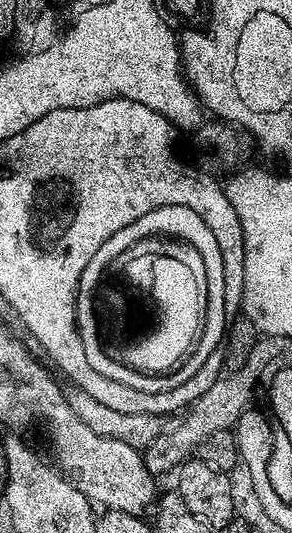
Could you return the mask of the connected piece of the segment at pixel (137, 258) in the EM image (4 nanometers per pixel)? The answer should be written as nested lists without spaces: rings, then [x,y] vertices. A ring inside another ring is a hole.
[[[163,207],[155,212],[147,212],[147,216],[139,216],[139,220],[135,220],[135,224],[127,224],[127,228],[119,231],[119,236],[129,236],[127,240],[123,238],[125,248],[113,248],[113,246],[103,244],[103,248],[99,248],[101,256],[99,256],[99,262],[95,264],[95,268],[85,270],[89,276],[97,276],[97,280],[83,294],[85,308],[89,306],[91,324],[77,324],[77,329],[80,330],[81,339],[87,348],[87,358],[91,360],[91,364],[95,368],[99,368],[99,372],[103,372],[103,376],[111,376],[111,380],[119,380],[123,384],[127,384],[131,388],[139,388],[143,392],[163,392],[167,388],[175,388],[175,384],[183,384],[183,380],[195,376],[195,372],[199,372],[199,368],[203,368],[203,364],[214,357],[216,350],[213,349],[220,344],[221,337],[227,334],[227,329],[221,324],[221,262],[217,255],[217,246],[213,242],[213,236],[205,230],[205,226],[201,225],[201,221],[198,221],[193,213],[189,213],[189,210],[185,209]]]

